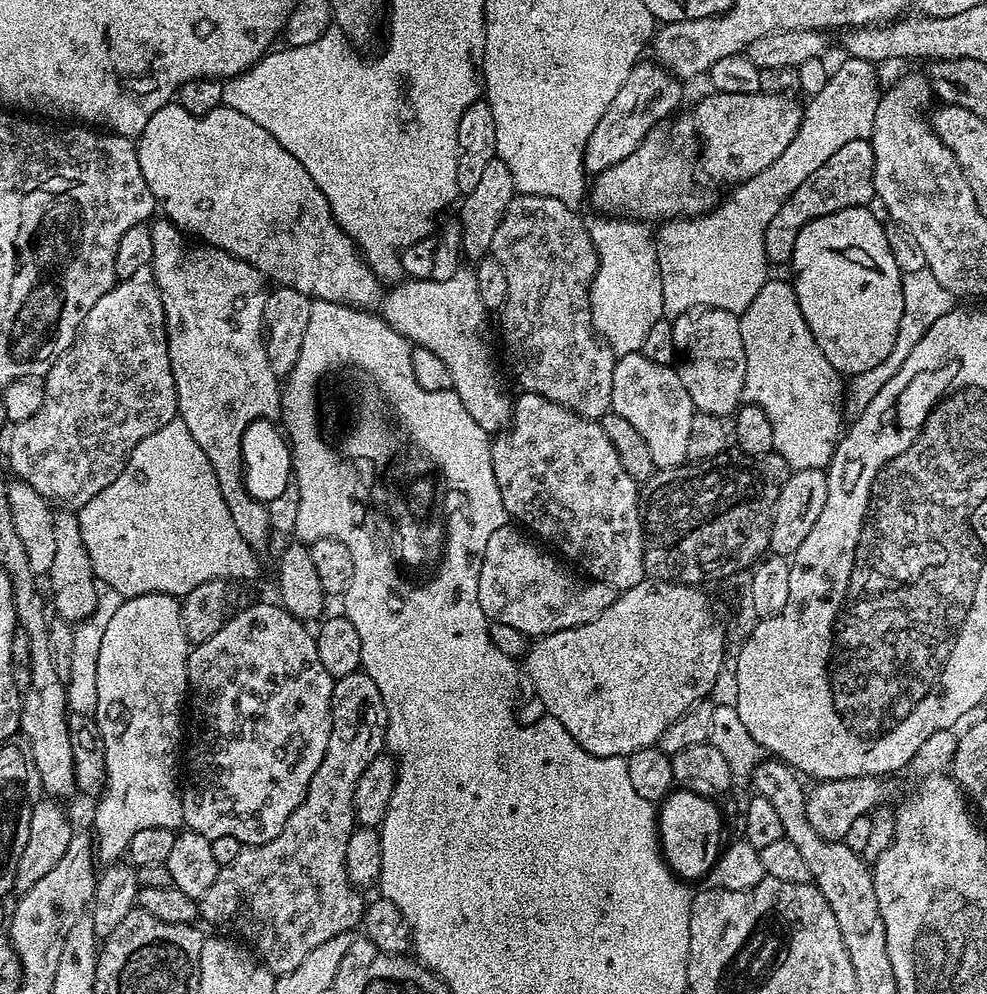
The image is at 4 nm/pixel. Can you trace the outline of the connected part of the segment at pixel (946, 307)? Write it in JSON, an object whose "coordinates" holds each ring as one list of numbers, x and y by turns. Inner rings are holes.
{"coordinates":[[927,267,922,270,905,272,903,278,902,322,898,322,898,338,894,338,894,350,890,350,887,358,878,362,878,366,874,366,874,370,862,370,862,374,853,376,847,381,844,411,849,417,860,416,862,410,866,410,866,406,870,406,870,402,874,402,874,396,878,394,878,390,882,390,882,386,886,386,886,382,890,382,890,378,894,378,894,374,898,374,898,370,902,370,902,362,906,362,910,350,914,350,914,346,918,346,922,334,926,334,926,330,930,330,930,326,934,326,934,322,938,322,938,318,942,318,942,314,952,311,954,307,954,297,950,294,950,290,946,290,946,286,939,284]]}

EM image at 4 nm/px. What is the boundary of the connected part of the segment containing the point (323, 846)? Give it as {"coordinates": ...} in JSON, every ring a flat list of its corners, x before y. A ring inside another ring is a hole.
{"coordinates":[[363,670,339,677,332,685,330,742,326,742,326,754,322,758,322,766,318,766,318,770,314,770,314,778,310,778,310,786,306,790,306,798,302,798,298,810,294,810,294,814,290,814,290,818,286,822,282,834,278,834,278,838,270,838,270,842,265,844,241,847,238,858,234,858,234,862,223,865,218,878,214,878,214,886,210,886,210,890,206,890,206,894,199,897,198,912,202,920,204,916,205,922,213,924,216,927,213,929,219,930,221,933,232,934,228,932,237,932,241,936,237,937,245,945,251,946,264,967,269,968,276,976,285,976,287,972,292,972,302,963,302,958,306,958,306,954,310,954,310,950,322,946,322,942,326,942,338,934,353,931,361,923,366,900,365,897,360,897,363,895,358,891,356,885,348,879,346,874,346,842,350,842,352,829,357,827,358,824,356,811,354,810,354,790,358,786,358,778,362,778,362,770,366,770,366,766,370,766,370,762,374,762,374,758,385,751,387,735,388,715,386,714,386,706,382,702,382,694,378,690,378,686,374,686,374,678,367,676]]}

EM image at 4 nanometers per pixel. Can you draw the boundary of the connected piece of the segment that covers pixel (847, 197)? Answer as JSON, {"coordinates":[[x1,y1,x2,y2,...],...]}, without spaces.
{"coordinates":[[867,140,846,142,842,150,837,150,827,162,822,162,822,166,818,166,818,170,814,170,814,174,810,174,810,178,806,178,806,182,802,182,798,190,794,190,794,194,782,206,782,210,774,214,770,226,766,226,764,241,769,261,773,265,787,265,791,261,794,242,802,226,806,226,814,218,831,212,871,205,875,195,874,150,871,143]]}

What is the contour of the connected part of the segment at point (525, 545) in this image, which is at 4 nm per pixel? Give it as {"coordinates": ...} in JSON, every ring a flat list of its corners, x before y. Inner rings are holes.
{"coordinates":[[505,526,490,534,478,574,478,602,489,621,506,622,506,626,514,626,514,630,523,636,539,638,558,630,582,626,598,618,602,610,615,602,617,589,601,580,577,574,535,539,527,540,519,527,512,527,516,526]]}

